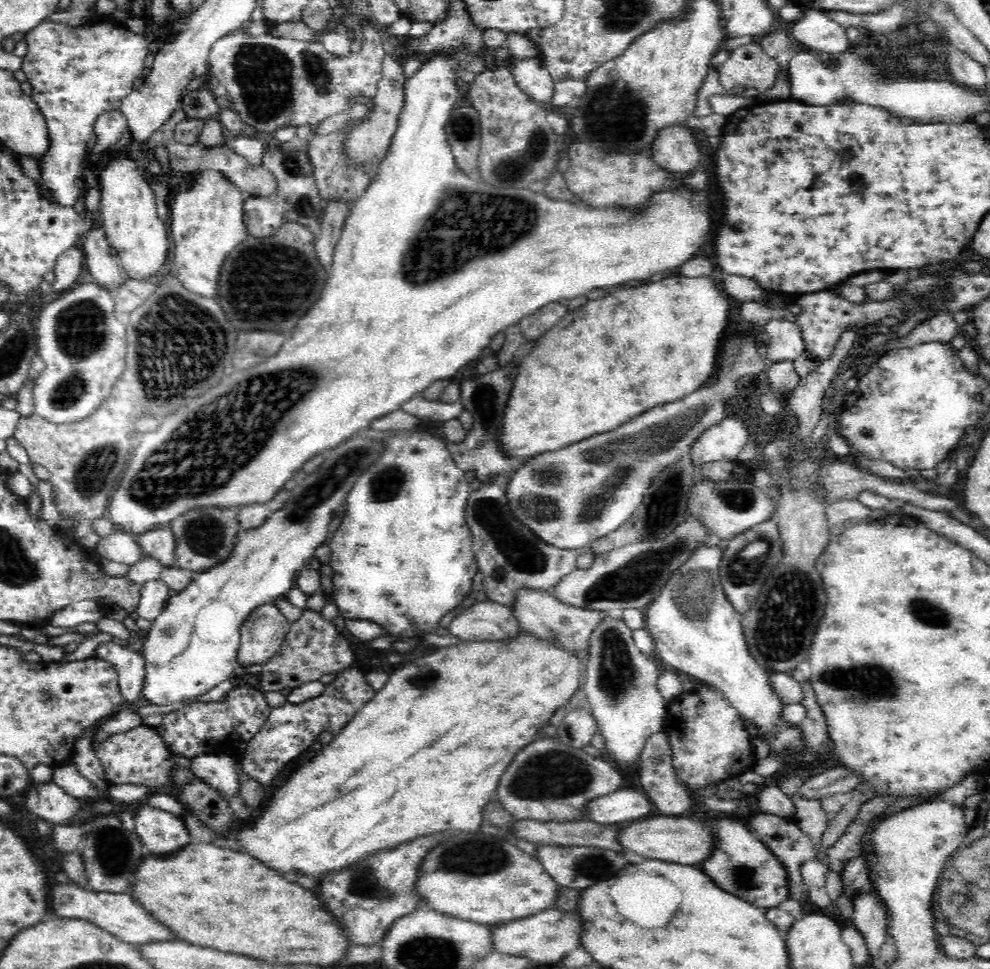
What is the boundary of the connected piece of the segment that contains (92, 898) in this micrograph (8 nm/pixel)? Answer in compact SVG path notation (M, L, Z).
M56 884L52 886L52 908L58 916L64 918L82 919L94 923L102 930L133 945L148 944L148 942L162 942L162 940L174 940L174 934L162 926L158 920L152 918L150 912L144 910L144 906L135 900L130 893L112 893L85 891L74 884Z

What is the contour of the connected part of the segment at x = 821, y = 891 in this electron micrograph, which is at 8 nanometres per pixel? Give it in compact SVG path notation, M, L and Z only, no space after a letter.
M818 859L807 860L801 864L801 875L803 876L804 884L808 886L806 898L810 899L810 901L817 906L819 912L826 914L836 914L837 912L839 916L837 906L830 900L828 894L826 893L826 872L828 871L828 865Z

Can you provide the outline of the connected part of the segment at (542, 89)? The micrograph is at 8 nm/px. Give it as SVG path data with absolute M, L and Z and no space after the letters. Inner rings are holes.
M536 56L529 59L515 59L510 66L510 72L516 79L516 84L533 101L550 102L554 96L554 76L544 68L541 59Z

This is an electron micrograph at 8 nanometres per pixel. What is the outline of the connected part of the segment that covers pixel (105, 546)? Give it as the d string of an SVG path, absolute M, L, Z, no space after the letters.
M120 529L101 537L96 552L99 558L104 557L128 566L136 564L144 557L136 536Z

